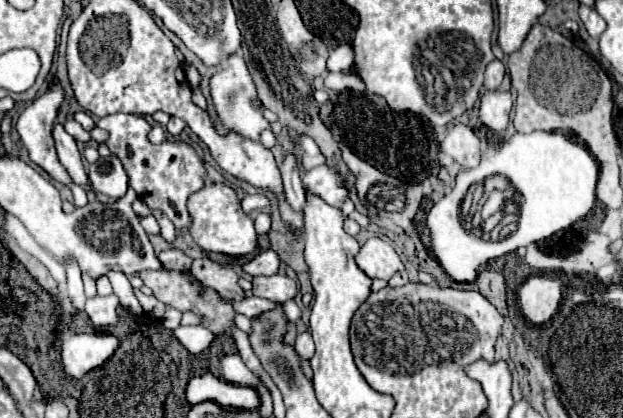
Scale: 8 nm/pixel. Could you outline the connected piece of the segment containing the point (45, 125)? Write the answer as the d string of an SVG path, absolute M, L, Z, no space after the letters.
M52 81L50 89L40 95L38 99L34 99L32 105L28 105L24 109L24 113L18 117L16 121L16 131L20 135L20 141L22 145L28 149L30 153L30 159L34 163L38 163L46 173L50 173L56 181L64 183L67 187L70 188L74 197L74 203L77 207L83 207L88 203L87 193L82 189L82 187L76 185L73 181L70 181L66 169L62 169L62 163L58 161L58 155L56 155L56 149L54 149L54 137L52 137L52 129L58 121L58 115L60 115L60 109L64 105L64 87L58 83L58 81Z

